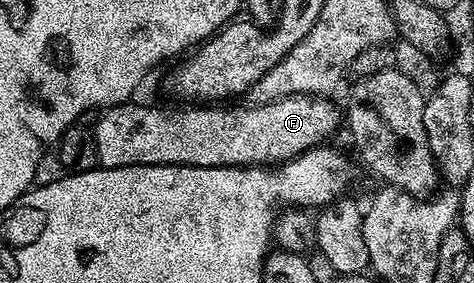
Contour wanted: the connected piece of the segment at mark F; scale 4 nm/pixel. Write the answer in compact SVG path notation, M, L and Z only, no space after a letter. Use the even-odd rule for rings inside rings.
M295 94L294 96L290 96L289 98L283 98L282 100L278 100L277 102L261 102L259 104L248 104L248 107L244 106L236 106L240 104L220 104L220 105L212 105L212 104L192 104L189 105L187 108L180 108L184 110L167 110L164 106L139 106L136 103L136 100L129 100L127 102L121 102L119 106L109 106L107 109L103 111L99 115L101 116L100 119L97 120L96 126L94 125L94 129L92 130L92 135L94 136L94 144L96 145L96 161L99 163L101 167L105 170L109 170L110 168L118 168L119 166L266 166L266 167L273 167L281 162L289 162L291 158L297 158L300 154L305 154L308 150L314 150L317 146L327 143L329 141L328 137L331 136L332 133L335 132L336 129L341 129L342 126L342 110L335 106L334 103L328 102L332 101L329 100L327 97L324 96L317 96L315 94Z

